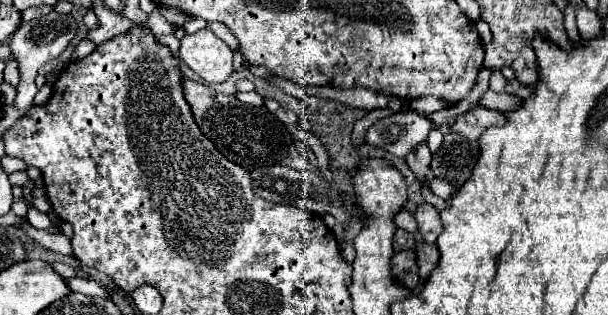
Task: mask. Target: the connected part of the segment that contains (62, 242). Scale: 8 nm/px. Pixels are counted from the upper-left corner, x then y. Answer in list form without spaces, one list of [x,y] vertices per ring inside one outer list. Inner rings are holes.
[[[18,223],[16,225],[20,231],[24,231],[34,243],[46,247],[46,249],[52,249],[52,251],[58,251],[62,255],[72,255],[72,249],[70,249],[70,239],[62,235],[62,231],[54,231],[54,229],[46,229],[46,231],[40,231],[40,229],[34,229],[30,227],[28,223]]]

